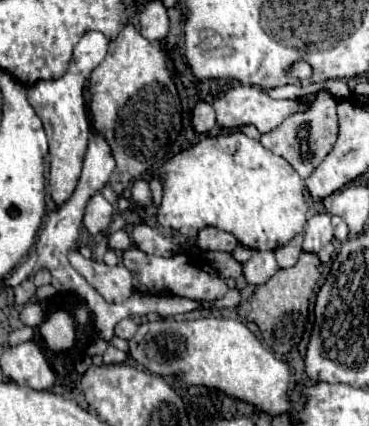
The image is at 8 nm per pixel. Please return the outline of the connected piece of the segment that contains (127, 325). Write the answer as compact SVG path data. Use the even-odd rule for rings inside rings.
M124 318L124 320L120 320L120 322L116 324L116 336L130 340L130 338L134 336L136 328L138 328L138 324L136 324L132 318Z

